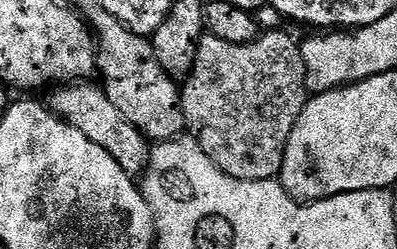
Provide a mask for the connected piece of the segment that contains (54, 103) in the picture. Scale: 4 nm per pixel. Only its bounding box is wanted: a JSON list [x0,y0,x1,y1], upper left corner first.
[49,81,151,177]

